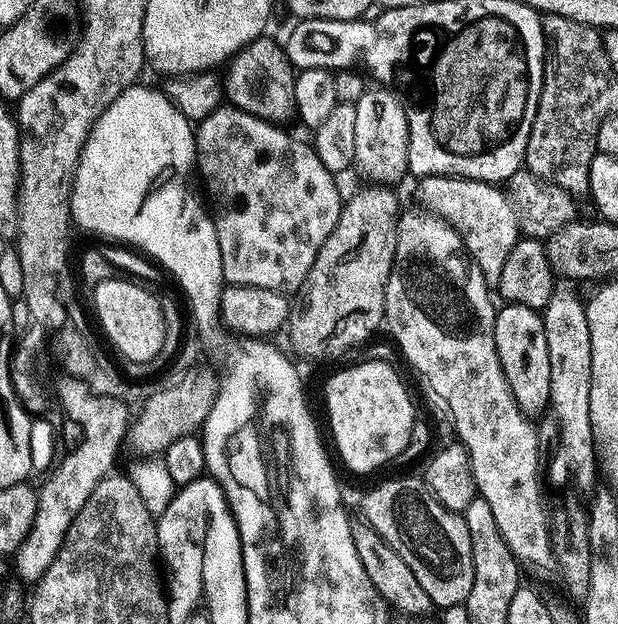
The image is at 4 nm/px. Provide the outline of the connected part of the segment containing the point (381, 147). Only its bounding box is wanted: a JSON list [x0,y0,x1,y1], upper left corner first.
[354,86,409,186]

